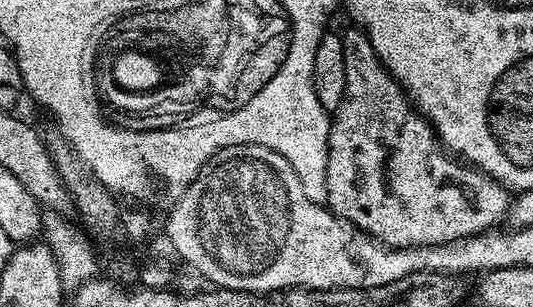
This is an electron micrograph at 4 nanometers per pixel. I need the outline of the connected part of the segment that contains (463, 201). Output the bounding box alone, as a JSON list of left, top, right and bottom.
[325,28,512,250]

